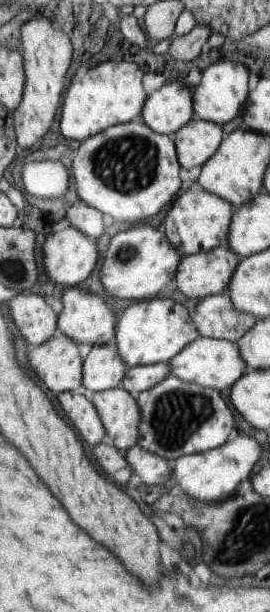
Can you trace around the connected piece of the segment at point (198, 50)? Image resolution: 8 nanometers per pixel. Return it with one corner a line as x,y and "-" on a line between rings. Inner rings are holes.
196,25
187,35
171,38
168,53
179,61
194,61
205,53
203,49
206,49
207,38
211,33
210,27

